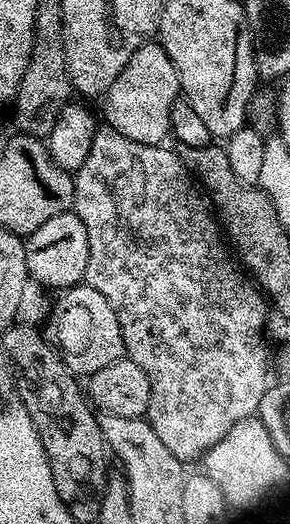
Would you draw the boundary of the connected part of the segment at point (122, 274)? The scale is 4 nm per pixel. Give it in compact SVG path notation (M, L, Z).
M109 128L95 129L92 148L88 148L88 158L84 160L82 167L74 174L74 205L72 210L73 213L80 216L84 228L88 232L88 268L86 269L86 276L84 279L85 285L96 288L96 292L100 292L100 296L104 296L104 300L108 300L108 304L112 304L112 312L116 312L116 320L120 320L120 332L124 336L124 348L126 349L125 357L131 358L136 364L140 364L140 368L144 368L144 376L148 376L150 399L148 400L148 408L146 409L144 417L146 421L150 423L152 432L156 432L156 436L160 436L160 441L168 447L168 452L172 452L172 456L179 458L183 464L190 464L193 458L194 461L201 459L202 455L208 453L213 446L220 444L220 440L224 440L224 436L228 436L228 432L234 425L240 424L240 420L253 418L258 413L258 405L268 385L268 379L266 379L266 346L262 343L262 333L266 330L266 310L268 311L268 302L262 291L258 289L257 285L255 285L249 277L247 277L243 267L236 261L235 255L232 253L231 247L224 237L224 231L217 217L212 213L207 199L200 193L199 187L196 185L195 179L192 177L190 171L186 169L186 165L178 158L177 153L175 153L173 149L169 150L168 147L169 145L166 144L160 146L136 144L136 140L128 140L128 136L120 136L120 132L116 132L115 130Z

